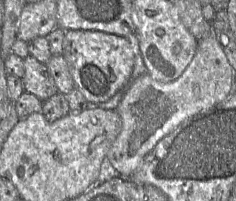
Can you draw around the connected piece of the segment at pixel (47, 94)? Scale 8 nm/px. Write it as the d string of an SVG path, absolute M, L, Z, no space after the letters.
M28 55L24 60L24 90L35 95L42 102L59 93L47 66L33 56Z

